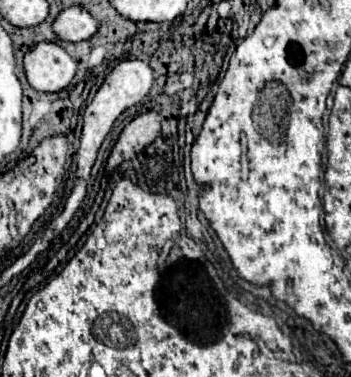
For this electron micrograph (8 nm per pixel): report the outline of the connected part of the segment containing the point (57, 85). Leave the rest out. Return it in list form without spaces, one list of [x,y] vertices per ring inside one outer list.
[[[40,42],[24,54],[24,70],[28,84],[38,92],[60,92],[74,74],[76,62],[64,48],[54,42]]]

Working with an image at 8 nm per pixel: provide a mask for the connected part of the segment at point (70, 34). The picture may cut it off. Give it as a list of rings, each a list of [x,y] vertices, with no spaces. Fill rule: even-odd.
[[[70,6],[70,8],[64,8],[56,16],[52,30],[60,40],[82,42],[82,40],[88,40],[96,34],[98,22],[82,6]]]

